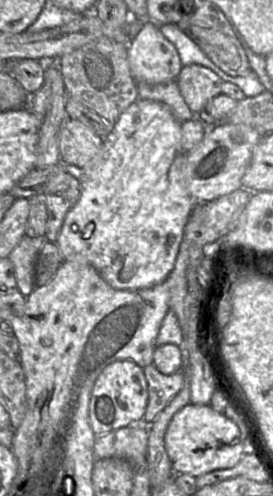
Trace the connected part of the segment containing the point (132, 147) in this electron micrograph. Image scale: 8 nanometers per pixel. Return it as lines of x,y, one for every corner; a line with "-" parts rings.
142,98
135,100
118,117
111,132
104,138
103,147
98,156
82,170
78,171
78,178
81,183
80,198
66,214
56,241
63,261
86,262
92,265
112,288
118,290
145,289
166,281
174,268
183,238
184,228
195,207
195,201
190,196
186,187
185,169
187,154
188,152
181,145
181,122
173,115
170,107
156,100

